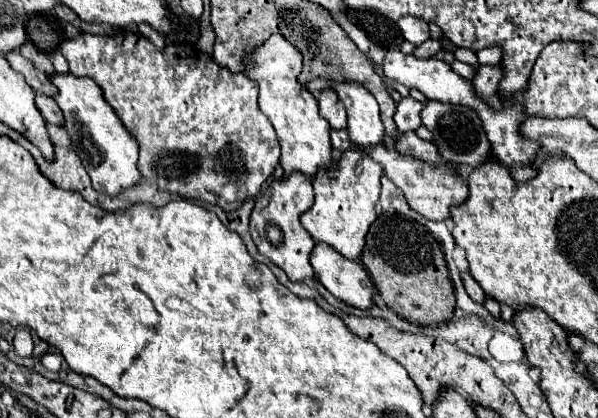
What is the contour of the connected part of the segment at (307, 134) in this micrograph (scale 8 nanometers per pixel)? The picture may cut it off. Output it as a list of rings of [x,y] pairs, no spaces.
[[[271,36],[253,52],[245,54],[243,74],[257,82],[259,86],[259,108],[269,118],[277,132],[281,146],[281,168],[285,176],[291,172],[303,172],[305,176],[315,176],[319,168],[333,166],[331,158],[331,140],[329,140],[329,122],[319,116],[319,104],[315,96],[299,84],[297,76],[301,72],[301,54],[289,44],[283,36]]]

